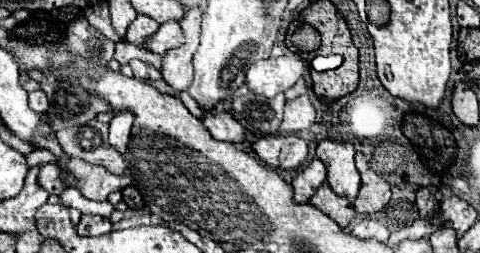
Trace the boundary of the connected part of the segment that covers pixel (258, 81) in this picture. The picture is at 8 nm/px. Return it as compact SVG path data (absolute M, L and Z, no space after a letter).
M282 55L256 61L246 71L246 85L252 93L274 97L290 89L304 71L304 61L300 55Z

